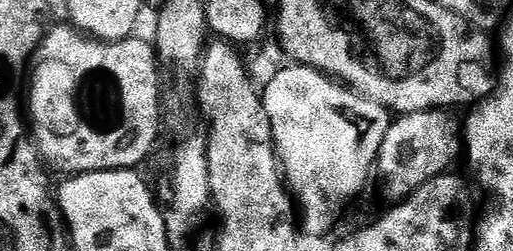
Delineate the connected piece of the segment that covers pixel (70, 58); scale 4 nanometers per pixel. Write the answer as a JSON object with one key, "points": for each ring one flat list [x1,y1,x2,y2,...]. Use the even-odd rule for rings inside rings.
{"points":[[70,24,52,25,43,36,33,59,31,74,31,102,29,98,29,129,39,149,39,156,52,171,60,170,63,176,88,174,98,170,129,170,147,158,147,153,161,137,161,89,157,51,150,41,142,42,139,36,121,42,100,42,84,36],[90,78,111,82,107,94,111,99,103,106,103,118,111,126,91,126,79,111,79,85]]}

